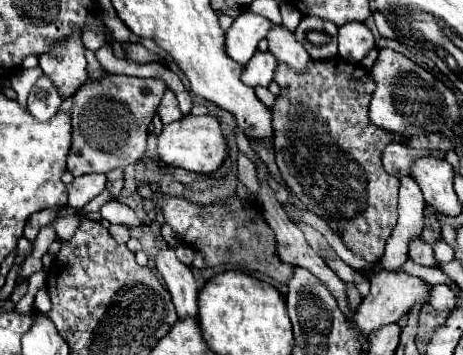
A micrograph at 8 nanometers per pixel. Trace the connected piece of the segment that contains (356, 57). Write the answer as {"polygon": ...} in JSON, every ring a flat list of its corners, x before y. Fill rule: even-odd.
{"polygon":[[349,22,339,28,339,56,343,60,359,64,373,48,373,34,363,22]]}

